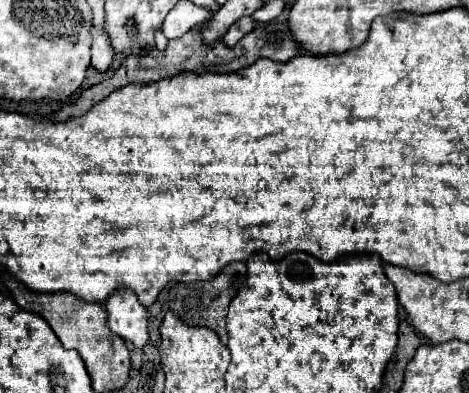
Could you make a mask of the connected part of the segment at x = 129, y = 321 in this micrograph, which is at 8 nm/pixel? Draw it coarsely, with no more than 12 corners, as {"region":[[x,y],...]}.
{"region":[[117,289],[105,303],[107,327],[145,347],[147,311],[133,291]]}

